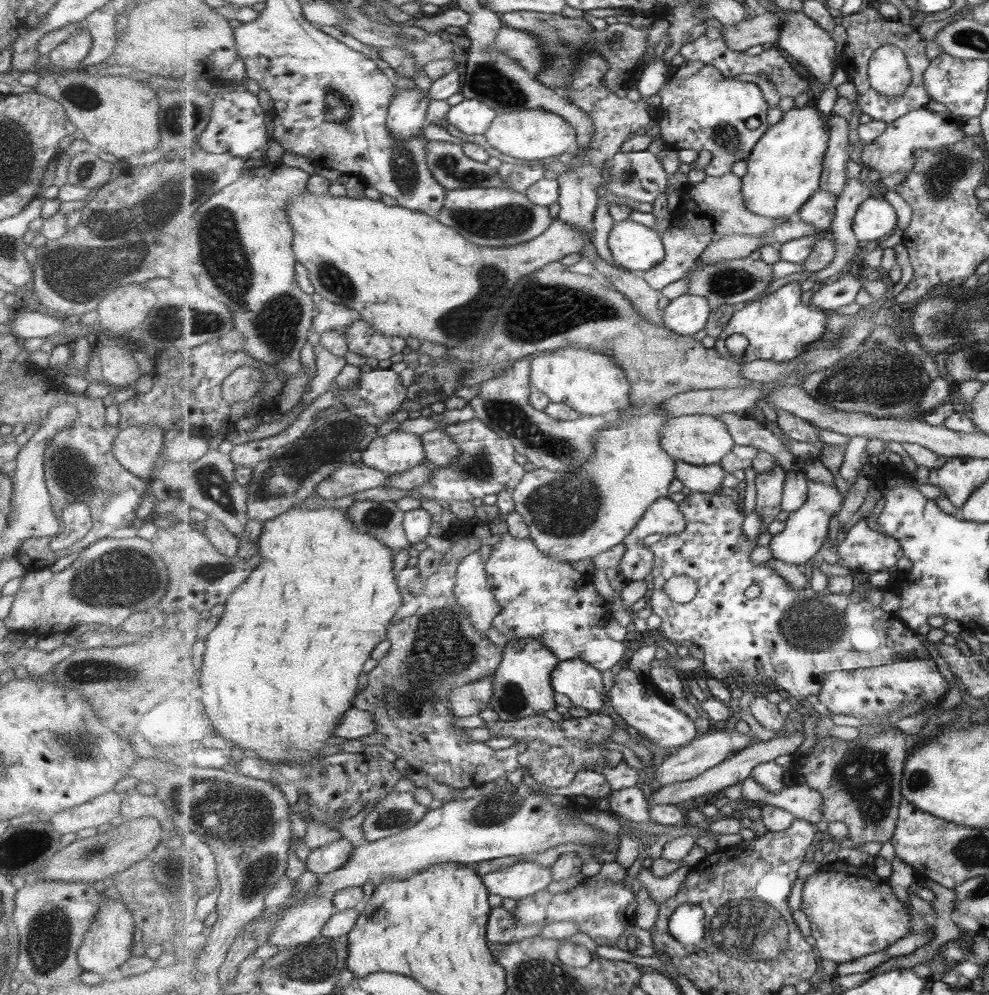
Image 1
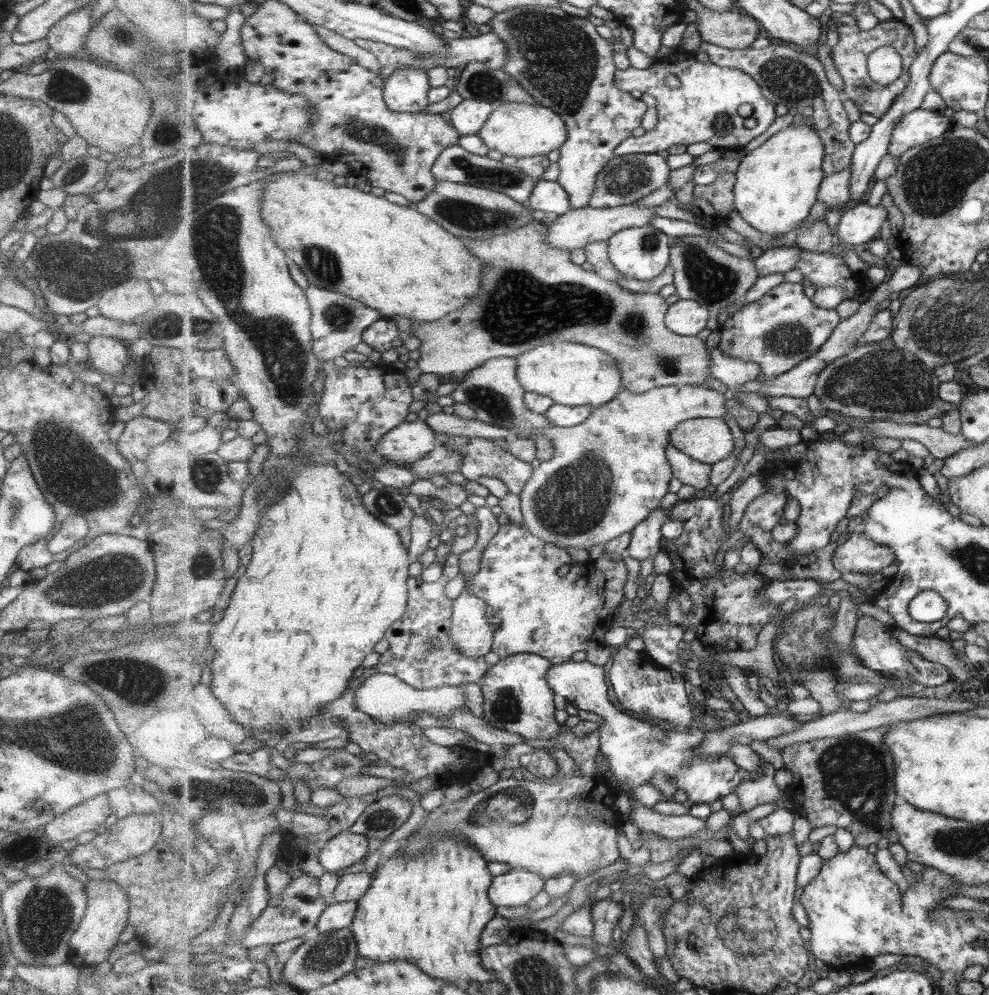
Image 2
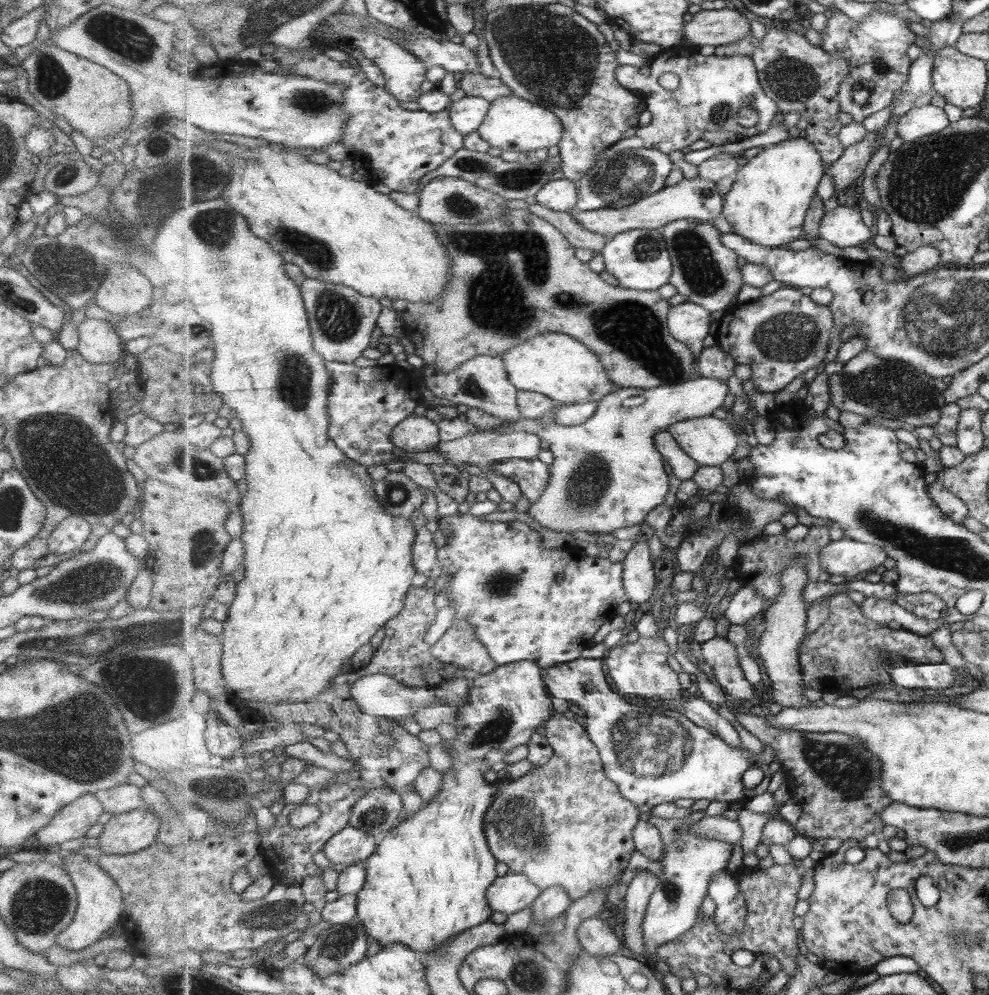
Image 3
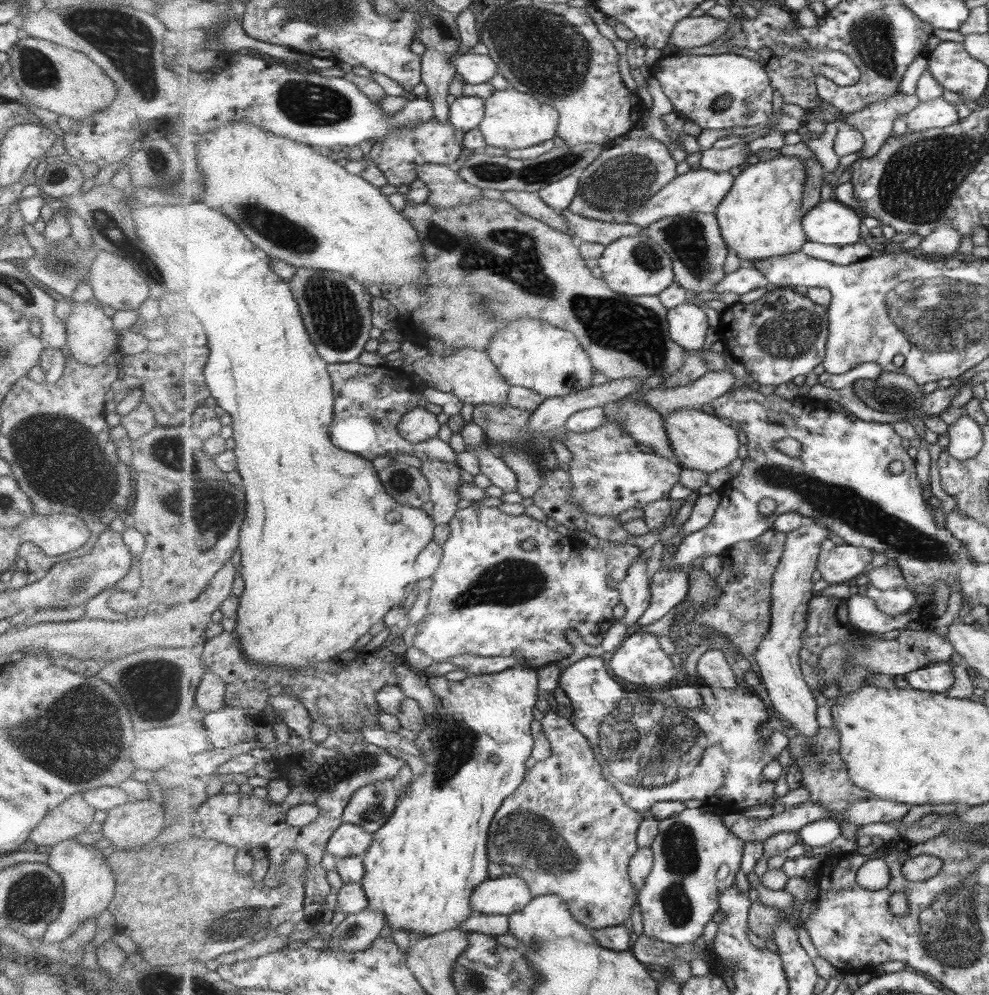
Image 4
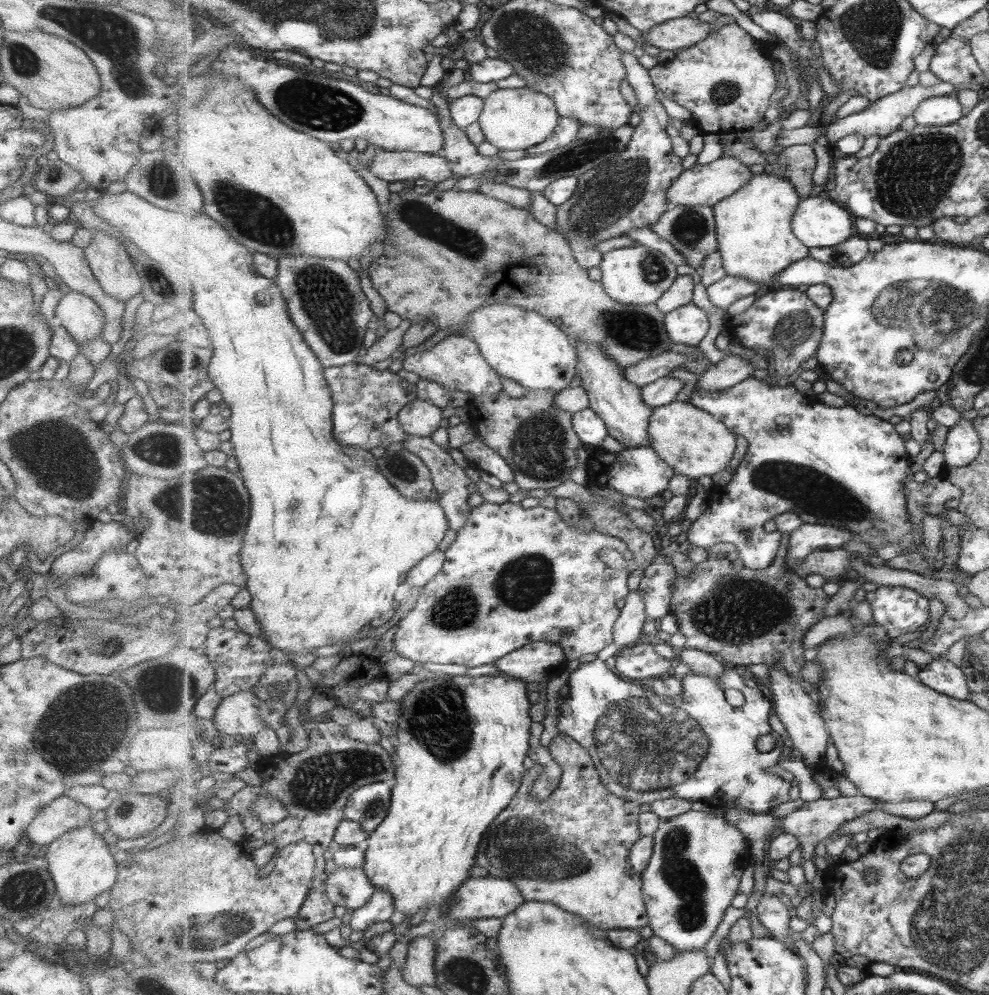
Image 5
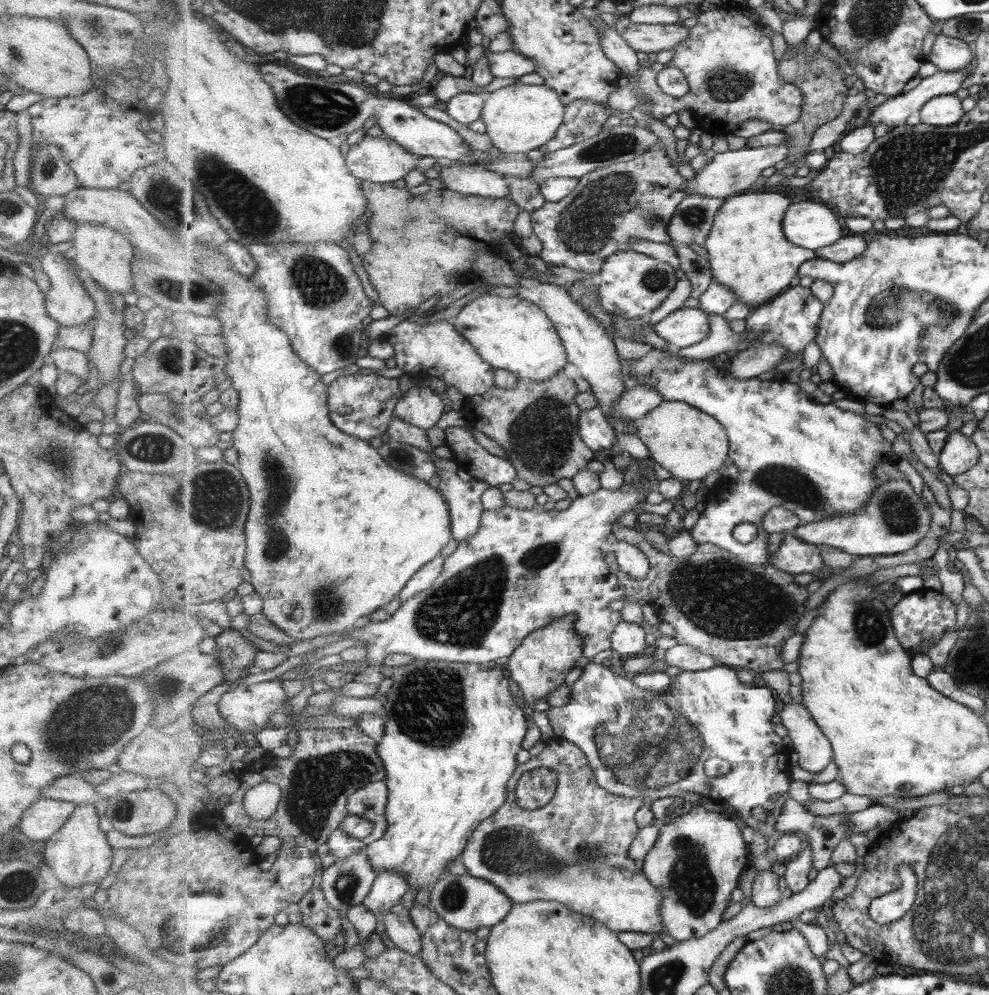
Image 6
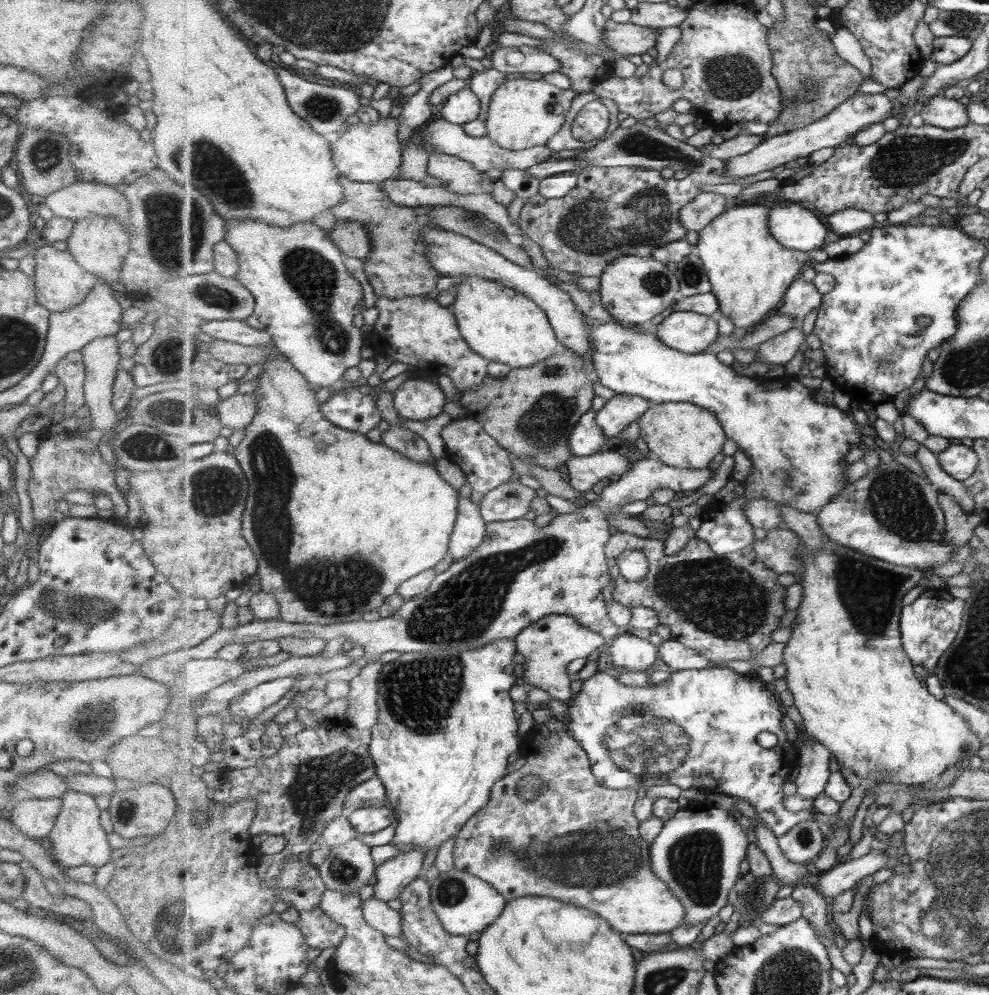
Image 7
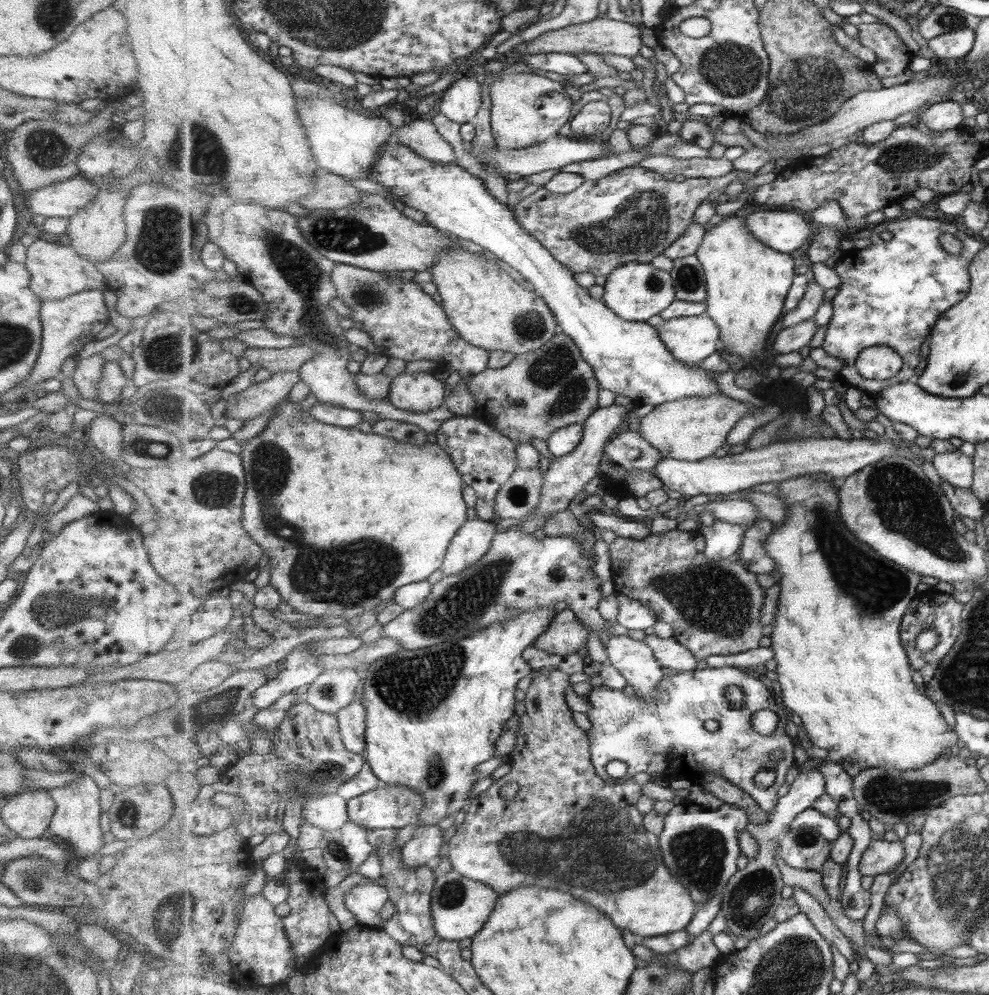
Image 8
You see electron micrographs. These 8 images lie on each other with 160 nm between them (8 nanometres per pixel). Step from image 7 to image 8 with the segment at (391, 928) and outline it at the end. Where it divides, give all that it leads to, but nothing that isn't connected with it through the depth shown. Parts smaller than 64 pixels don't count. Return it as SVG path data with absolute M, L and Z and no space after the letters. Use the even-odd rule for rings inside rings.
M372 883L359 884L346 892L344 903L359 924L377 929L385 928L388 921L383 920L381 908L389 902L389 892L384 886Z

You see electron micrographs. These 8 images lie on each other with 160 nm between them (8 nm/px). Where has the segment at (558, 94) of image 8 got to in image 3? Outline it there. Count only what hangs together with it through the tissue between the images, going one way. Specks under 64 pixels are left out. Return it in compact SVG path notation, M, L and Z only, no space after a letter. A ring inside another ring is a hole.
M514 94L494 100L487 113L486 122L477 131L492 147L499 148L501 151L518 151L523 156L534 150L558 146L565 128L562 120L551 109Z

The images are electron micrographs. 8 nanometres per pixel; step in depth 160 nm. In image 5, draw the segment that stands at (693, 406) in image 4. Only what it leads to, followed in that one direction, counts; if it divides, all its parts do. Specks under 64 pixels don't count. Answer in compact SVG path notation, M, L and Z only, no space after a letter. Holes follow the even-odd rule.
M728 354L725 360L709 366L699 375L697 384L705 391L723 391L753 377L755 370L747 360Z

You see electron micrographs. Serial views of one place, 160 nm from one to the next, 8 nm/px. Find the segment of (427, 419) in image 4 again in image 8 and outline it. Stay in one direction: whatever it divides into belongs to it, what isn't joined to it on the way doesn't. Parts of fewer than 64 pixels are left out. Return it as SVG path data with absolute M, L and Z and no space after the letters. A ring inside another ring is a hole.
M404 372L393 378L389 399L403 411L425 413L444 405L445 389L446 385L433 374Z

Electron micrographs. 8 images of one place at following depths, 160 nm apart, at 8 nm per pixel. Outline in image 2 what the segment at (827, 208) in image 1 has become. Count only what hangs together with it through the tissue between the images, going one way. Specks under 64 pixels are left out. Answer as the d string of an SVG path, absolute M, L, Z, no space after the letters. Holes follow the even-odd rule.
M852 164L841 172L826 176L818 192L818 201L827 205L828 209L839 208L851 200Z

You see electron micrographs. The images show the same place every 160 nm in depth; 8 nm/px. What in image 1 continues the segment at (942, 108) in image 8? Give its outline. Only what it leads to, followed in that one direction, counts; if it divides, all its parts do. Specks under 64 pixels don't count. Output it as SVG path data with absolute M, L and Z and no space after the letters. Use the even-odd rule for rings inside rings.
M920 108L919 110L912 110L902 118L891 122L887 130L871 144L866 144L861 153L861 162L863 162L870 170L877 170L880 177L895 174L895 172L911 173L915 168L916 161L915 154L921 151L937 151L945 147L951 147L952 144L957 144L966 139L966 132L964 131L960 118L955 118L953 114L945 115L931 111L931 109Z

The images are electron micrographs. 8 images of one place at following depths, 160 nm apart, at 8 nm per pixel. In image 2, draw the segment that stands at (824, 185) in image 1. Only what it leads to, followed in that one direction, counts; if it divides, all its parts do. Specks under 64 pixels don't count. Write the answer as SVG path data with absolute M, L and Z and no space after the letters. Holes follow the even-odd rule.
M702 40L698 50L692 54L696 54L698 51L704 51L711 62L722 66L723 68L736 68L743 72L749 73L749 76L753 76L760 85L762 85L763 92L767 95L767 98L771 102L784 104L788 108L797 108L811 106L813 108L813 116L811 123L815 129L820 132L823 139L823 144L826 144L826 159L824 161L823 170L826 172L826 176L831 176L836 172L845 170L853 161L853 154L856 152L857 143L851 138L850 128L854 122L849 120L847 116L847 110L843 108L844 95L839 94L839 90L827 80L827 70L823 66L823 62L819 62L815 55L805 53L805 51L796 50L791 48L790 43L785 43L783 46L779 44L769 44L762 49L737 49L723 48L722 46L709 43Z

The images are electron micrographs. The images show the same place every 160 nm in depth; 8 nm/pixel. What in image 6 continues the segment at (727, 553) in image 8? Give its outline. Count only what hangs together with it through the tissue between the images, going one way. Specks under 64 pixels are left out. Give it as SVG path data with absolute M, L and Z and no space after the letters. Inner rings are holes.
M654 349L651 350L651 353L639 361L625 361L625 371L626 371L626 380L630 382L635 382L636 386L647 386L647 388L653 388L653 390L659 390L667 401L681 401L687 404L692 404L695 408L699 408L702 412L707 412L707 415L713 416L720 424L723 424L723 427L726 429L726 432L730 438L730 460L738 467L738 480L735 481L735 492L717 492L715 488L709 489L703 505L701 506L700 519L697 521L697 524L689 530L693 535L693 538L698 542L698 544L713 543L717 546L722 546L725 550L729 550L733 554L736 554L741 562L747 564L768 564L770 558L772 558L772 553L769 552L769 546L767 546L767 538L769 538L769 533L765 530L765 527L762 526L764 518L768 515L768 512L775 507L783 507L792 510L803 523L813 523L823 520L829 520L834 516L839 516L840 514L854 514L854 512L859 512L862 508L868 506L868 502L871 501L871 495L873 491L877 491L880 482L876 477L876 468L882 464L882 462L894 463L896 462L897 455L893 453L893 441L889 442L879 426L875 426L873 422L865 420L865 416L859 416L855 412L849 412L849 410L841 410L839 406L834 406L833 403L818 403L813 401L810 397L810 394L803 392L803 388L799 387L799 384L793 384L793 382L777 382L774 379L772 380L759 380L759 378L753 378L748 380L739 380L731 375L728 375L727 372L722 372L717 370L710 360L705 361L685 361L683 357L679 357L676 354L676 349ZM751 523L756 524L759 527L759 534L757 538L750 542L749 544L741 544L734 537L734 530L738 524Z

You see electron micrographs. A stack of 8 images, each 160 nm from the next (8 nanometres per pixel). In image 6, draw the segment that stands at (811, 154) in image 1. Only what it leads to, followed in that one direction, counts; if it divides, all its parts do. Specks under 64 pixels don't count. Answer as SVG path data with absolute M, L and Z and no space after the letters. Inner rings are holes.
M755 186L751 190L729 197L719 209L711 234L707 237L706 248L714 280L732 288L738 301L749 306L750 310L776 299L783 291L793 286L798 279L802 264L818 257L815 250L796 245L783 228L783 219L790 210L793 200L784 193Z

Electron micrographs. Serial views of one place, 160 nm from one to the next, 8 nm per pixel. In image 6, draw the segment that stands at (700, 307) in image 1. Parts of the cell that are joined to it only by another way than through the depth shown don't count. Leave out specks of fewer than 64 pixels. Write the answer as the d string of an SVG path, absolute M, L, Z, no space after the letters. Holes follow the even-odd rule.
M699 306L683 307L654 325L654 330L671 348L691 348L710 335L710 317Z

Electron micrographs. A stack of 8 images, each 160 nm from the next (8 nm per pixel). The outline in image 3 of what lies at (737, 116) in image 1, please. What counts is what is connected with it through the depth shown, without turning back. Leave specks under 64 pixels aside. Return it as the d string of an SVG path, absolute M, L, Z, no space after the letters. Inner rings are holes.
M681 44L670 49L661 50L653 58L649 69L650 73L647 76L637 75L634 66L623 66L620 64L616 70L619 84L637 92L646 99L648 110L652 114L652 120L648 125L639 127L632 138L621 139L610 150L627 152L633 148L654 148L668 155L671 154L672 150L683 150L685 146L691 146L693 142L701 140L705 136L705 132L726 130L735 134L739 133L744 135L744 137L755 136L755 133L769 130L771 124L773 124L773 120L775 120L775 116L777 116L777 112L780 111L778 104L766 93L766 89L763 88L758 68L750 56L732 56L731 58L719 58L715 54L703 56L703 54L698 53L696 47ZM669 71L674 72L681 79L680 87L677 90L667 90L661 86L661 76ZM747 98L752 98L752 101L748 103ZM745 106L753 108L758 113L758 121L754 127L745 128L745 126L741 126L737 122L737 110L741 110Z

